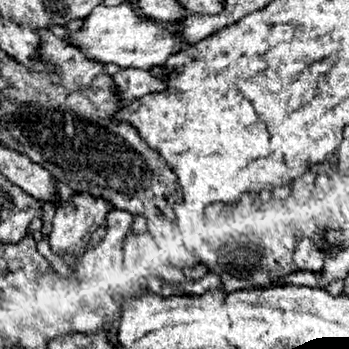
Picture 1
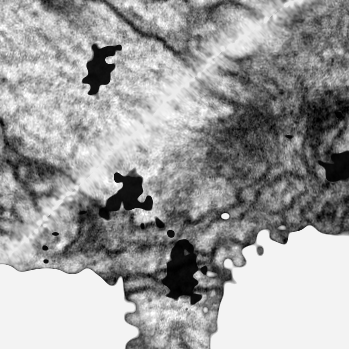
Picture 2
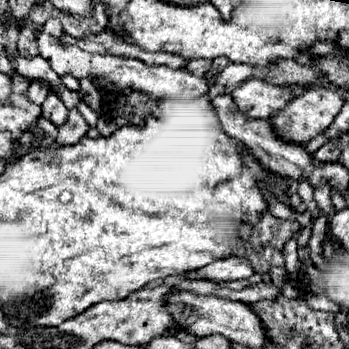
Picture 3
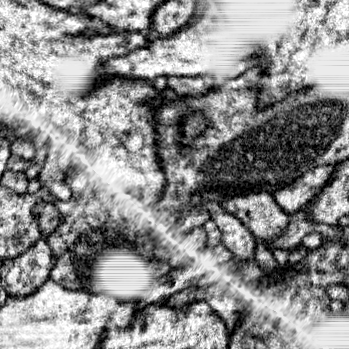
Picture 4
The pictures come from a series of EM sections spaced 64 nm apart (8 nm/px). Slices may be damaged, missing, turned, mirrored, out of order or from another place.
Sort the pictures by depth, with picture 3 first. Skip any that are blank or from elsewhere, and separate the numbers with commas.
3, 2, 1, 4

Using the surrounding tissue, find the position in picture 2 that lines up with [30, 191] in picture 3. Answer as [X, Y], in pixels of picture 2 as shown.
[38, 113]

